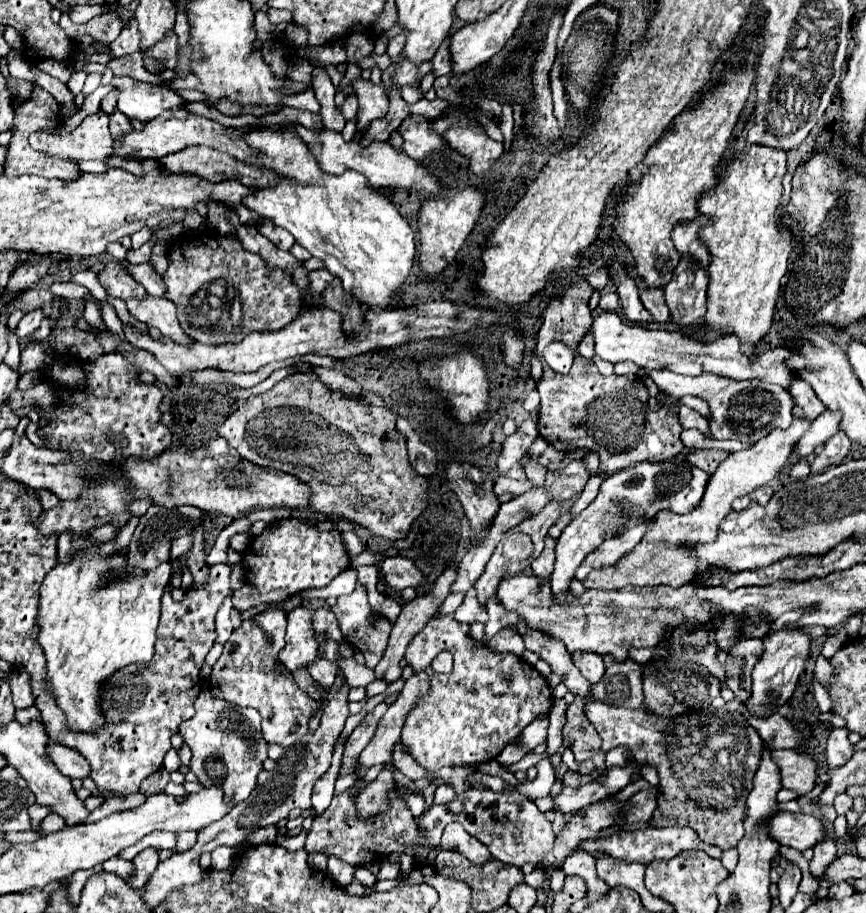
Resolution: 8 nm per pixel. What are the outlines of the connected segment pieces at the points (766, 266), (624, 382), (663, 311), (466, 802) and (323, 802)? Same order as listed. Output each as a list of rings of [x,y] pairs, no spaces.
[[[747,144],[737,152],[725,178],[701,196],[697,204],[701,214],[717,218],[699,232],[713,256],[707,268],[709,292],[705,324],[717,332],[733,332],[739,336],[745,354],[751,354],[755,344],[771,328],[781,278],[787,272],[787,260],[793,250],[791,230],[779,228],[777,222],[781,180],[787,172],[785,162],[787,152],[781,148]]]
[[[575,353],[575,362],[569,374],[557,374],[547,364],[543,364],[543,376],[535,384],[535,390],[541,396],[541,416],[539,416],[539,434],[557,450],[571,452],[579,446],[587,446],[591,450],[603,450],[603,446],[613,448],[613,460],[601,462],[601,474],[611,476],[623,468],[629,468],[637,462],[651,460],[651,462],[665,462],[675,458],[679,452],[683,452],[681,444],[681,424],[677,420],[677,414],[673,414],[669,408],[651,410],[647,406],[647,390],[637,376],[601,376],[597,366]]]
[[[659,288],[643,290],[641,302],[649,310],[649,314],[653,316],[655,322],[659,322],[659,324],[669,322],[669,310],[667,310],[667,304],[665,304],[665,298],[663,298],[663,290],[659,290]]]
[[[471,788],[465,794],[457,794],[457,798],[445,806],[433,806],[429,812],[417,818],[419,836],[423,830],[429,836],[427,848],[439,844],[443,828],[449,822],[463,824],[465,830],[471,832],[471,836],[475,836],[481,844],[485,844],[489,852],[505,864],[523,866],[531,862],[533,866],[537,866],[543,862],[543,856],[547,856],[547,852],[551,852],[551,848],[555,846],[555,832],[551,828],[551,822],[543,816],[543,812],[539,812],[539,808],[533,802],[529,802],[529,798],[525,798],[515,790],[495,794],[491,790],[479,792]]]
[[[339,742],[335,746],[335,752],[333,752],[333,762],[331,762],[331,768],[315,782],[315,788],[313,788],[313,808],[317,814],[325,812],[327,806],[331,804],[331,798],[333,798],[333,788],[335,788],[335,780],[339,778],[339,768],[341,768],[341,754],[343,754],[343,744],[345,742]]]

